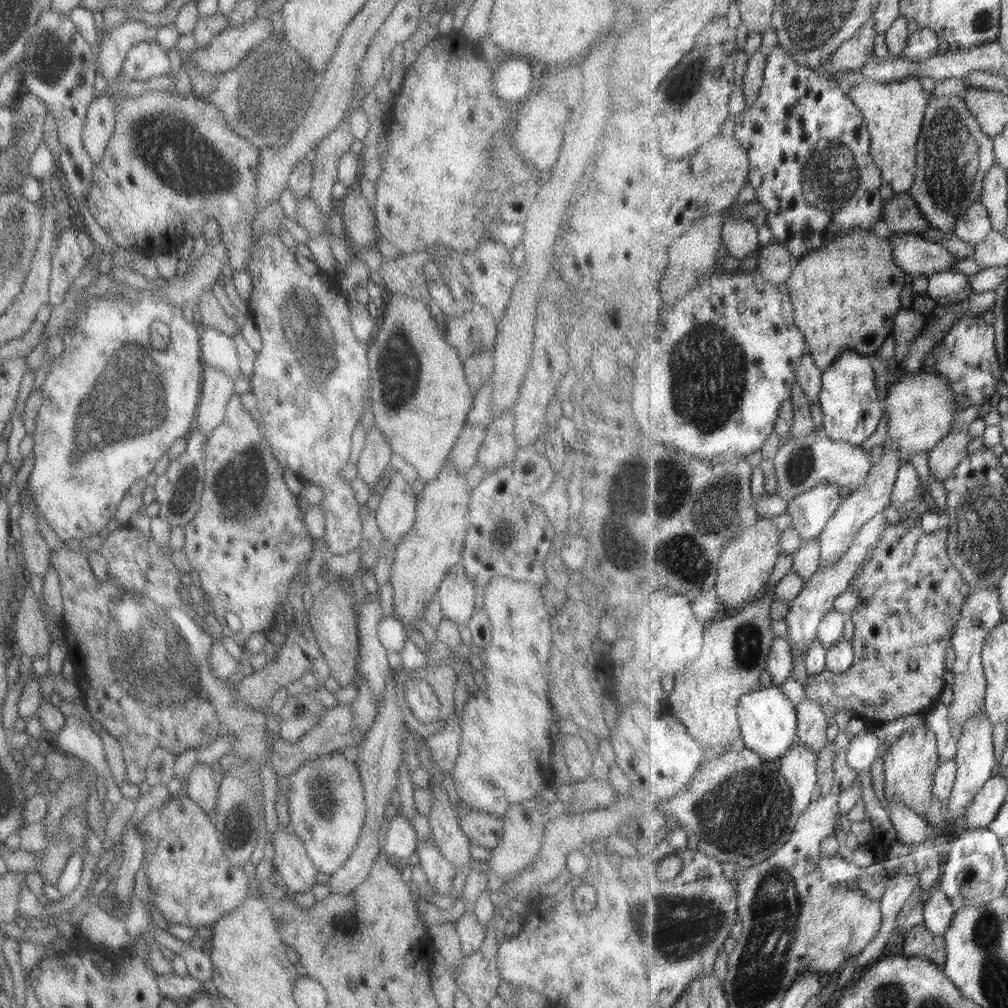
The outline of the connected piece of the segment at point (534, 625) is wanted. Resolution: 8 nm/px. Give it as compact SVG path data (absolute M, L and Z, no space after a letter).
M491 577L490 581L484 586L482 592L482 610L486 615L486 626L491 635L491 642L483 649L475 651L485 666L485 670L481 673L485 679L483 690L478 689L475 695L468 699L467 703L463 705L460 718L460 737L458 740L458 755L452 767L451 778L453 780L453 790L455 790L459 800L463 802L469 809L477 812L494 815L501 818L505 812L514 805L524 802L528 799L533 799L536 792L538 792L544 784L543 773L539 769L539 760L537 759L536 750L543 746L543 750L551 748L552 742L548 734L548 725L551 721L551 703L549 702L547 691L548 682L545 678L545 668L547 658L549 658L549 649L552 643L552 636L550 632L550 616L547 614L547 599L549 594L542 589L540 585L529 584L528 582L513 582L512 578L507 577Z

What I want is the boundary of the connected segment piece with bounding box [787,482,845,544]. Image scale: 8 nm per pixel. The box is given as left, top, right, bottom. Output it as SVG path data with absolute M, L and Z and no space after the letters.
M824 482L811 492L801 493L788 500L788 514L802 544L815 540L826 529L845 498L841 498L840 486Z

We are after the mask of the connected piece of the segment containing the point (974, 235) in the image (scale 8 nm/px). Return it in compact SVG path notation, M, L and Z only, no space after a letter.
M979 200L971 208L967 208L964 214L958 216L955 234L965 243L973 245L983 242L993 229L988 208Z

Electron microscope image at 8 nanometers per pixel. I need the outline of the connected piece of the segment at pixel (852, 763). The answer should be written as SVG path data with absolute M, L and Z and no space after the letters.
M868 730L853 736L846 752L849 766L854 768L858 774L869 771L875 764L875 760L879 758L881 744L880 738Z

